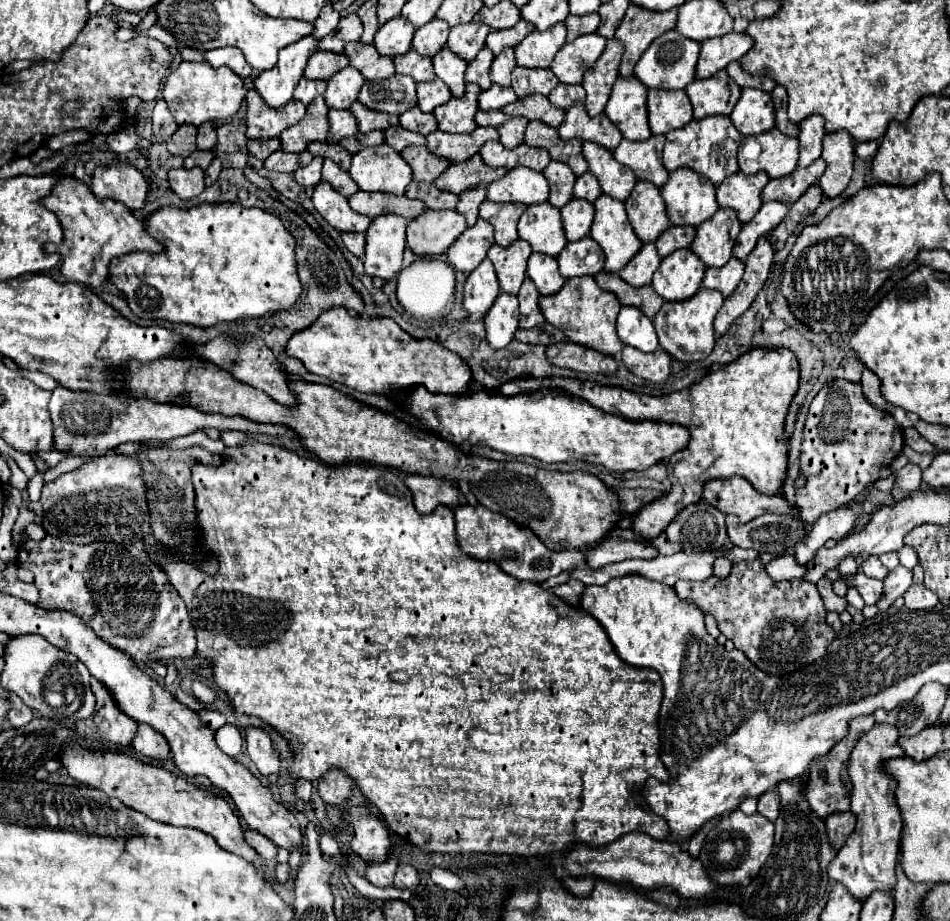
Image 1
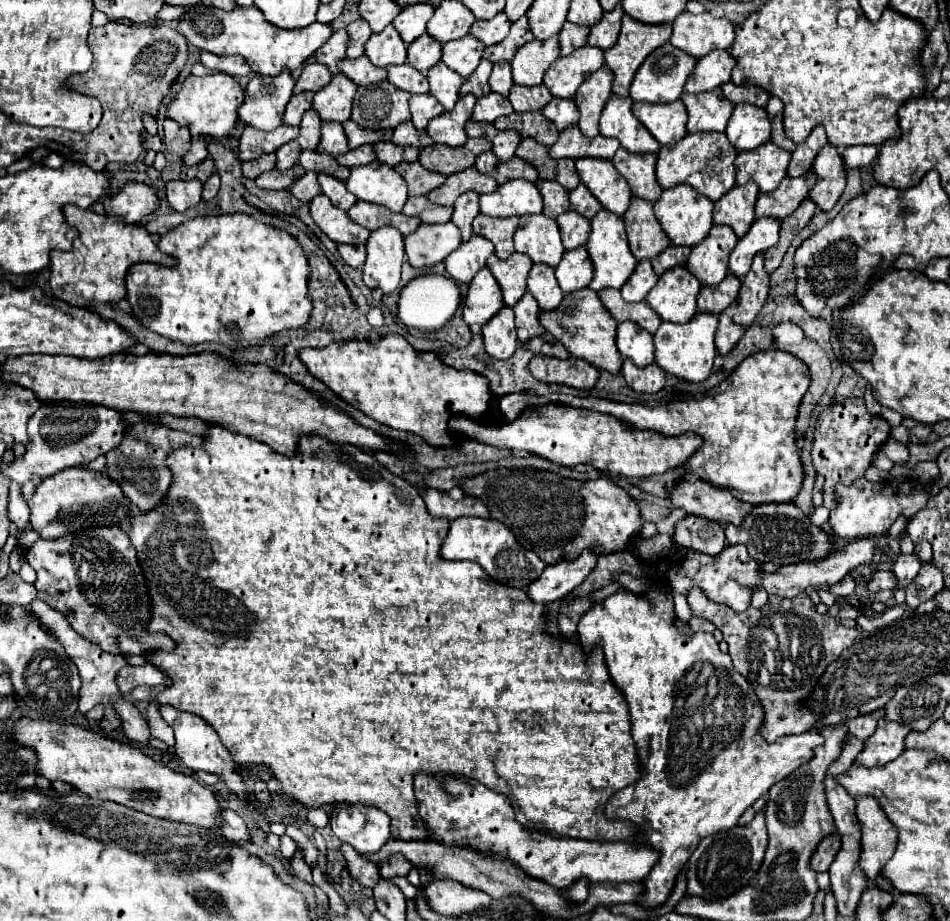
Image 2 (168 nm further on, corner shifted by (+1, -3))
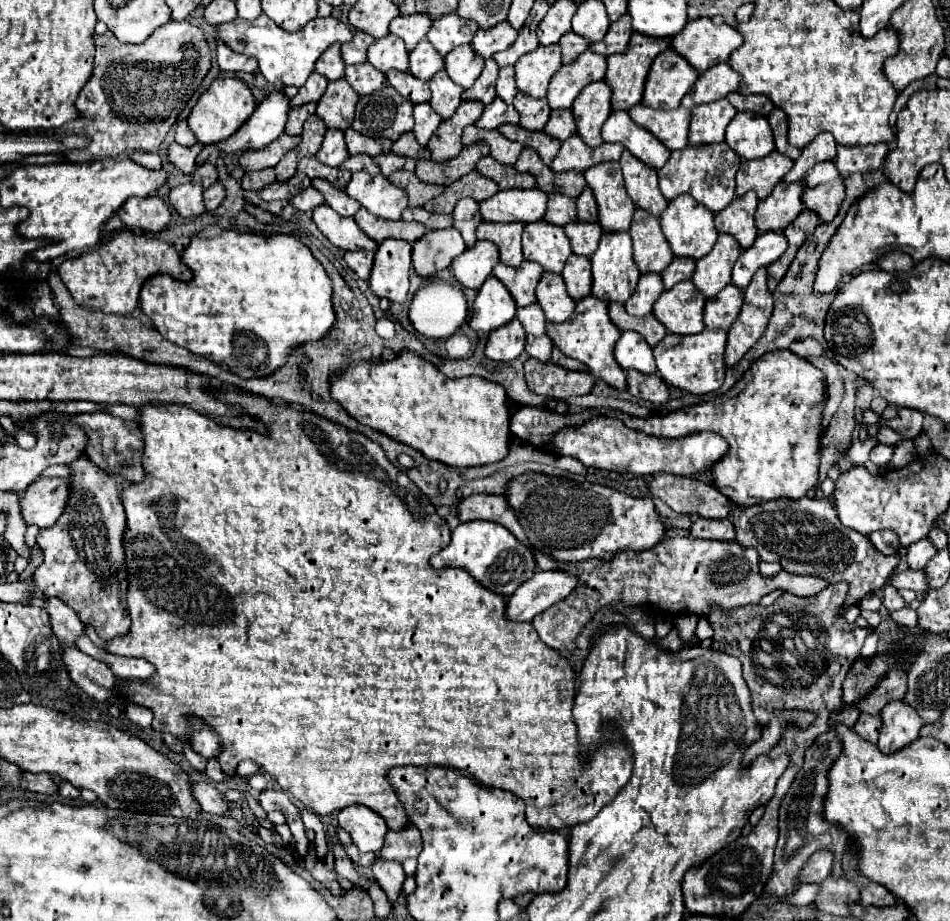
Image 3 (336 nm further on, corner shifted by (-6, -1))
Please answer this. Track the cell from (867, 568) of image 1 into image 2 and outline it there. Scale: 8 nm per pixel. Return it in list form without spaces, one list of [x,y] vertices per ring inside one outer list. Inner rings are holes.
[[[880,570],[880,572],[874,572],[870,582],[868,582],[868,590],[872,592],[878,592],[878,590],[894,590],[896,586],[896,580],[892,576],[890,570]]]

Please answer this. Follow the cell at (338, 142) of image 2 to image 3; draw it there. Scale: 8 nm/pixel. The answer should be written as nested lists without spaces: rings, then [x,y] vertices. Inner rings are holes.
[[[327,130],[325,138],[323,138],[323,146],[321,150],[315,154],[315,158],[327,166],[341,166],[347,158],[347,146],[343,140],[343,132],[341,130]]]

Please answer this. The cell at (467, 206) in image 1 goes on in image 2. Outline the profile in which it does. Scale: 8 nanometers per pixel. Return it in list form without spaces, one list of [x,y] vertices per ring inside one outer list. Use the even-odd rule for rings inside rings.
[[[464,192],[454,202],[454,214],[452,222],[460,228],[462,240],[468,240],[472,236],[472,220],[478,216],[480,204],[478,204],[478,192]]]

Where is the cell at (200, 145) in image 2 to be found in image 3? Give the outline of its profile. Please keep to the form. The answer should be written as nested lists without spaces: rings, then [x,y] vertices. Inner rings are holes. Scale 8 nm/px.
[[[173,142],[173,144],[169,144],[169,148],[167,148],[167,156],[169,156],[169,162],[171,162],[177,170],[181,170],[183,174],[191,174],[191,172],[195,170],[195,158],[197,158],[197,154],[199,154],[201,150],[203,150],[201,144],[195,144],[195,146],[185,148],[185,146]]]

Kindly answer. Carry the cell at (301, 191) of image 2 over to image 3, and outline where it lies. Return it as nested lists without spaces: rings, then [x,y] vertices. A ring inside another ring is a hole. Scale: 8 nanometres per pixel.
[[[309,186],[307,190],[303,190],[301,194],[291,198],[291,206],[301,212],[313,212],[321,204],[323,204],[323,196],[317,194],[317,190],[313,186]]]

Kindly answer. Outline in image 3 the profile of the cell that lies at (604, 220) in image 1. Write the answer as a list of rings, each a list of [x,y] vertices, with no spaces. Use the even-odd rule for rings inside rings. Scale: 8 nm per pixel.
[[[627,232],[603,234],[601,242],[599,242],[599,248],[591,256],[591,264],[593,264],[591,294],[599,300],[605,300],[605,302],[625,304],[631,298],[631,294],[637,286],[637,280],[639,280],[637,266],[633,266],[633,250],[631,250],[631,242],[629,242],[629,234]]]

